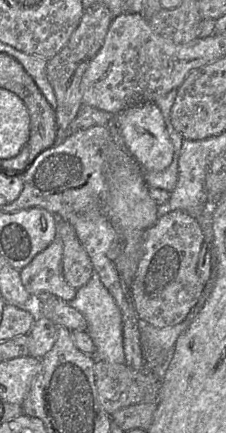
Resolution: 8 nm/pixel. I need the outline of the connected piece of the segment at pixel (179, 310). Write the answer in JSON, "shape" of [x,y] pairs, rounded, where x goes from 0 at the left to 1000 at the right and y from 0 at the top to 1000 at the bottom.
{"shape":[[[783,485],[704,499],[637,540],[637,582],[575,663],[575,691],[606,732],[699,758],[774,753],[872,700],[903,656],[872,633],[903,543],[863,501]]]}

